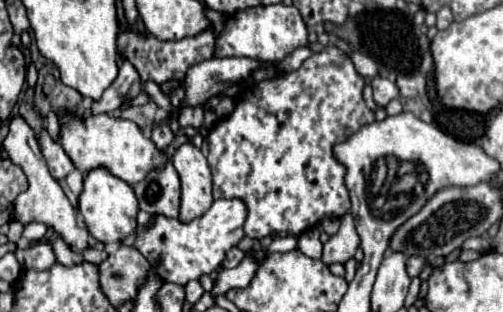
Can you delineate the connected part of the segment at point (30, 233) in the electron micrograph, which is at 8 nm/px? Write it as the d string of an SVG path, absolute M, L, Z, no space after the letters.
M27 224L23 228L23 238L27 240L35 240L35 238L43 238L47 232L47 228L43 228L43 224Z

